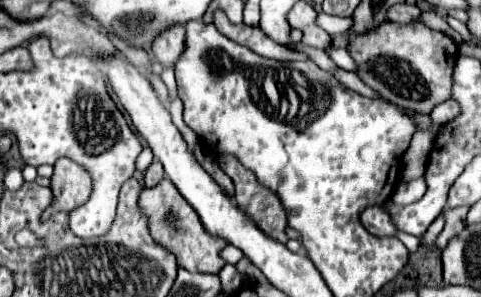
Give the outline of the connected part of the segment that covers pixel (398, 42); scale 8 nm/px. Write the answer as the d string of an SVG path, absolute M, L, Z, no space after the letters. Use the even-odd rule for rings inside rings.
M385 21L379 29L353 37L351 45L349 45L349 53L355 59L355 63L359 65L359 77L369 87L373 87L377 93L381 93L385 99L389 99L391 103L413 109L417 113L431 113L433 107L437 107L439 103L443 103L451 97L453 67L457 61L457 51L459 51L459 47L453 39L449 39L441 31L429 29L421 21L411 23L411 25L397 25L397 23Z

